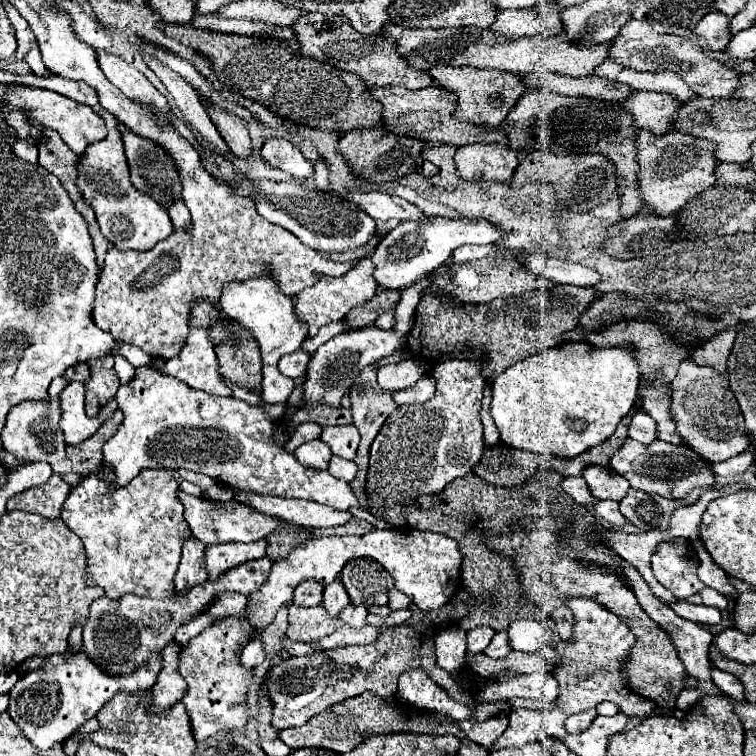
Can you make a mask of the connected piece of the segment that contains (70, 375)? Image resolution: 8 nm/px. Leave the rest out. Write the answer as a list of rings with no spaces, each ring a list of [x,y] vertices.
[[[85,362],[83,364],[75,364],[75,368],[69,368],[65,372],[65,378],[67,378],[67,382],[71,382],[71,380],[85,382],[85,378],[89,378],[89,366]]]

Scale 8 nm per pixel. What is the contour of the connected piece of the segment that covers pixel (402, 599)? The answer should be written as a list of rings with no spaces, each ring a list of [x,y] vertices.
[[[397,588],[389,590],[389,608],[391,610],[401,610],[401,608],[409,608],[411,606],[411,598],[403,596],[403,592],[399,592]]]

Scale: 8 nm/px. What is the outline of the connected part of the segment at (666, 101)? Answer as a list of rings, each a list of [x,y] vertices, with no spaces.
[[[633,92],[621,106],[633,116],[635,128],[649,130],[653,134],[665,134],[671,128],[675,110],[681,104],[669,94]]]

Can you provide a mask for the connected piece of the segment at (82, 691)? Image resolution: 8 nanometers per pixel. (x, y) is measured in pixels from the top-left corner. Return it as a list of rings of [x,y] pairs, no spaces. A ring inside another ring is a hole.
[[[83,652],[55,654],[47,658],[47,664],[39,672],[29,672],[17,680],[9,692],[9,716],[23,730],[27,740],[39,750],[49,750],[55,744],[65,742],[69,736],[79,732],[79,728],[97,716],[97,712],[115,696],[117,692],[143,692],[155,684],[161,670],[161,658],[151,656],[151,660],[129,676],[109,676],[101,672]]]

